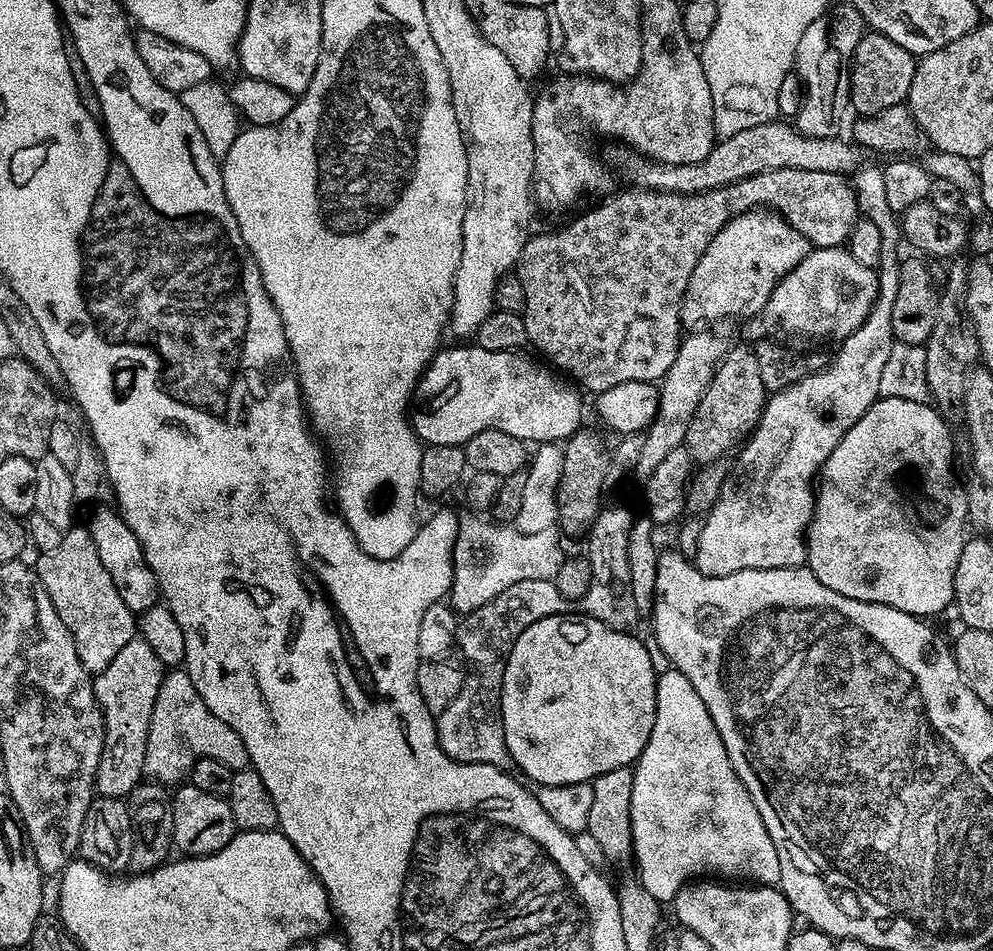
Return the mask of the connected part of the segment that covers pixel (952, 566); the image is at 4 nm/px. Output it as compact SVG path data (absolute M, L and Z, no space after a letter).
M886 397L875 400L846 430L842 442L834 446L834 454L826 458L823 468L818 473L818 491L815 493L816 505L812 507L812 521L808 524L808 558L806 567L822 582L822 586L830 586L830 590L838 590L838 594L846 594L846 598L854 598L858 602L870 602L890 606L894 610L902 610L911 616L932 618L939 612L944 612L953 607L954 601L954 570L958 570L958 558L962 554L962 546L966 539L964 527L969 527L968 507L966 506L966 494L961 477L956 477L952 469L952 432L948 424L939 416L931 403L907 401L905 398Z

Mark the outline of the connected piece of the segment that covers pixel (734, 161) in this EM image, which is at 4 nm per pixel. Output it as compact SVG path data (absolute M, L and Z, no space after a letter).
M774 119L758 126L750 126L750 130L738 130L738 134L723 137L712 147L710 154L702 162L663 164L657 160L649 160L647 156L634 148L612 146L616 148L609 150L608 164L612 168L617 168L629 180L627 182L629 185L649 188L655 192L677 192L683 196L692 196L696 192L709 192L738 182L742 178L762 174L766 170L793 168L794 170L822 170L841 174L855 173L862 164L861 149L847 139L846 141L840 139L836 136L826 138L803 136L799 128L791 123Z

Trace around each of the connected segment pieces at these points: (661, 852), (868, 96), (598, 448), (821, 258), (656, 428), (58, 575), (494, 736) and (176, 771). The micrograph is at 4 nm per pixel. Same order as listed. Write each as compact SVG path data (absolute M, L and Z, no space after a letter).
M665 667L656 677L656 717L654 730L650 730L648 745L642 750L640 759L634 765L634 794L632 795L632 851L640 855L640 873L638 879L644 889L661 902L675 901L678 890L697 878L719 878L724 882L755 882L760 886L776 886L780 882L780 863L778 850L774 850L774 842L770 838L770 830L766 830L766 822L762 822L762 814L758 814L758 806L754 806L754 798L742 786L734 766L730 762L730 754L726 754L726 746L722 742L722 734L718 734L718 726L714 726L714 718L710 718L710 710L706 710L706 702L698 698L698 690L694 690L690 678L677 668Z
M869 31L858 42L852 55L848 73L851 107L857 108L860 116L873 116L882 110L888 110L890 106L905 103L910 82L914 78L916 62L917 57L898 46L898 42L886 38L880 32Z
M581 430L568 437L563 441L562 447L564 450L562 478L556 495L558 528L565 537L580 535L583 537L596 523L596 515L602 510L600 499L604 496L604 484L609 483L610 448L609 445L604 445L604 440L598 433L587 430Z
M847 247L812 248L808 256L774 286L774 294L770 294L762 316L796 340L839 342L866 322L879 289L877 269L863 264Z
M696 330L681 341L674 363L661 381L660 401L654 422L643 433L642 458L635 471L637 477L649 476L666 459L666 454L670 454L670 450L684 444L690 418L694 418L694 410L698 410L698 402L702 402L702 395L709 388L716 368L726 351L726 343L710 332L713 331Z
M73 526L64 533L62 542L55 550L46 550L35 557L34 571L42 582L46 594L50 594L50 602L54 602L54 610L58 610L58 618L66 622L66 630L74 638L74 646L78 650L78 658L82 658L82 666L86 666L89 674L106 670L110 662L126 642L130 642L137 635L137 617L128 609L126 602L118 594L110 574L106 574L106 566L102 566L102 558L98 558L98 550L94 550L94 538L88 533L87 527Z
M531 580L506 586L498 598L490 598L490 602L478 606L478 610L467 613L459 621L456 644L458 652L460 648L459 655L466 661L464 685L462 690L458 690L458 698L454 698L454 702L436 716L438 742L450 759L467 764L489 764L503 772L512 772L516 768L514 758L510 758L510 750L506 750L500 709L502 678L506 674L510 650L514 650L518 634L522 634L526 626L534 626L534 622L547 616L571 613L571 608L574 608L573 601L558 594L556 583Z
M169 671L162 686L158 686L158 698L154 698L154 714L150 714L145 773L153 781L165 786L176 786L191 773L194 762L202 758L218 758L218 762L234 770L249 767L242 738L238 738L236 731L226 726L222 718L214 718L214 714L210 714L210 706L206 706L206 702L202 702L202 694L194 690L194 682L190 682L187 671Z

